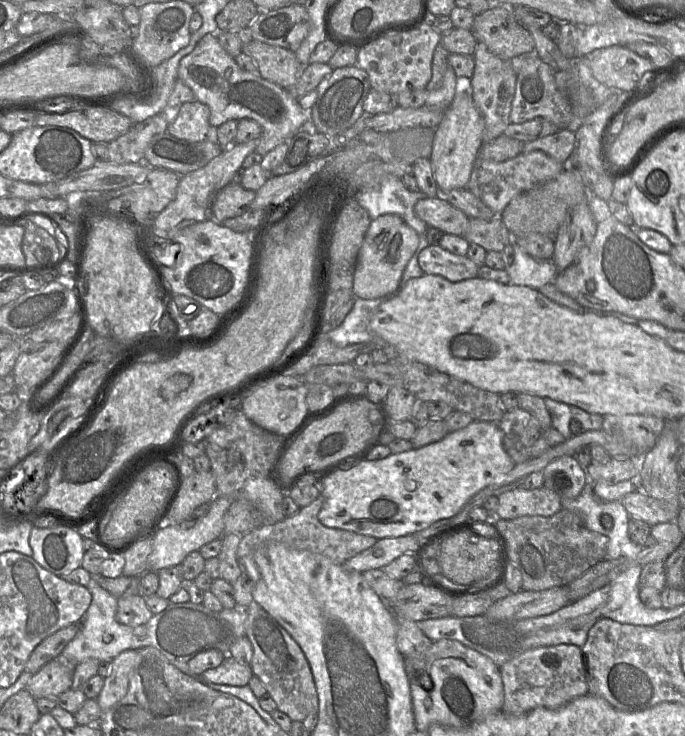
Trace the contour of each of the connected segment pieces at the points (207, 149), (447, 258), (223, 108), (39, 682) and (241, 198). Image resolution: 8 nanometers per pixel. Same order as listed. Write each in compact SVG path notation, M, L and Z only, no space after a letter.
M167 131L154 136L147 146L144 161L152 168L185 175L206 166L224 151L216 140L190 142L178 139Z
M440 245L424 248L418 256L418 263L425 274L440 275L451 282L476 278L479 270L467 255L453 254Z
M216 33L203 36L195 48L183 57L178 67L178 78L194 93L195 100L210 109L209 123L217 128L228 120L248 118L257 122L262 133L255 152L265 156L306 127L309 113L305 112L288 90L266 80L260 74L242 70L235 59L221 46Z
M60 658L45 664L30 679L27 689L36 698L58 697L71 689L73 681L73 665Z
M229 183L223 187L212 202L213 219L222 223L228 218L241 216L251 205L256 192L241 184Z

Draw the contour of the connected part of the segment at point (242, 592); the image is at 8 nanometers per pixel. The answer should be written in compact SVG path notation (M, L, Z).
M319 495L309 505L300 508L296 515L286 517L274 524L264 525L254 529L242 537L237 551L237 561L241 574L234 583L231 583L234 589L234 598L238 606L247 607L253 601L253 589L260 577L254 554L261 545L266 543L282 543L293 549L307 550L323 555L332 562L342 565L378 541L378 539L372 536L365 536L348 530L324 526L318 519L322 505L323 497Z

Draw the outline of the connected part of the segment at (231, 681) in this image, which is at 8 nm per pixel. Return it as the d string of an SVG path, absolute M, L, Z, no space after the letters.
M227 655L218 667L205 671L199 678L210 684L242 687L249 683L252 676L251 665Z

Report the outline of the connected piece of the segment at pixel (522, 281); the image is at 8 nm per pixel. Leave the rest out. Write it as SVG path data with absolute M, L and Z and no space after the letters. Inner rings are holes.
M511 235L514 249L514 260L505 269L511 285L528 286L537 290L554 281L559 271L552 258L539 260L531 257L515 241Z

